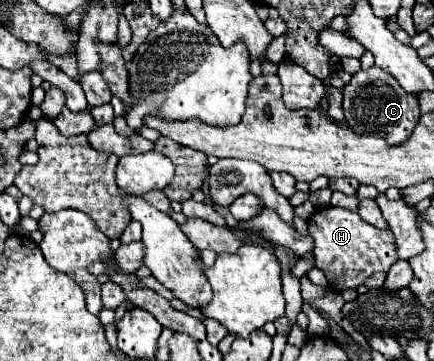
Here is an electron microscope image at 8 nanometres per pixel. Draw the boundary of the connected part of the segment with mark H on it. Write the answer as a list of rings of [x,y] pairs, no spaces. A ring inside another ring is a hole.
[[[319,207],[319,211],[311,215],[307,231],[315,241],[315,267],[325,273],[329,287],[335,293],[357,289],[359,285],[369,289],[383,287],[391,265],[399,259],[393,233],[389,229],[377,229],[365,223],[355,211],[349,209]]]

